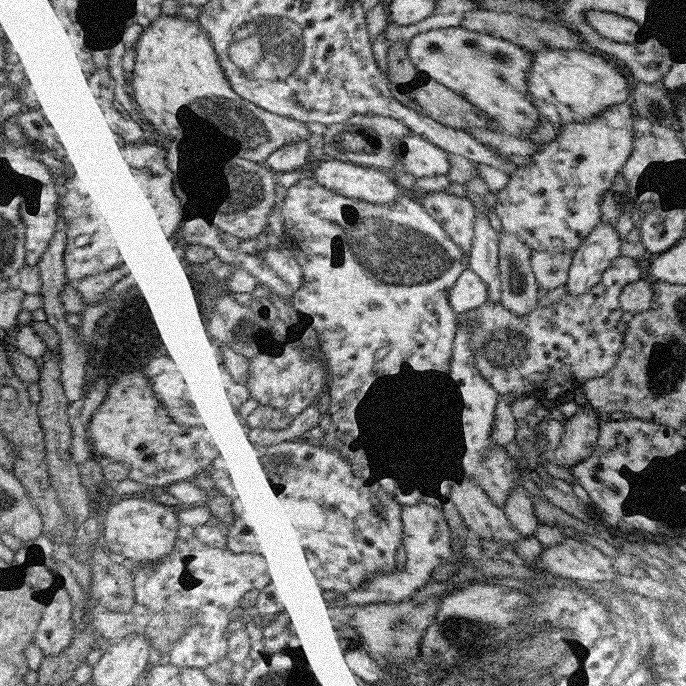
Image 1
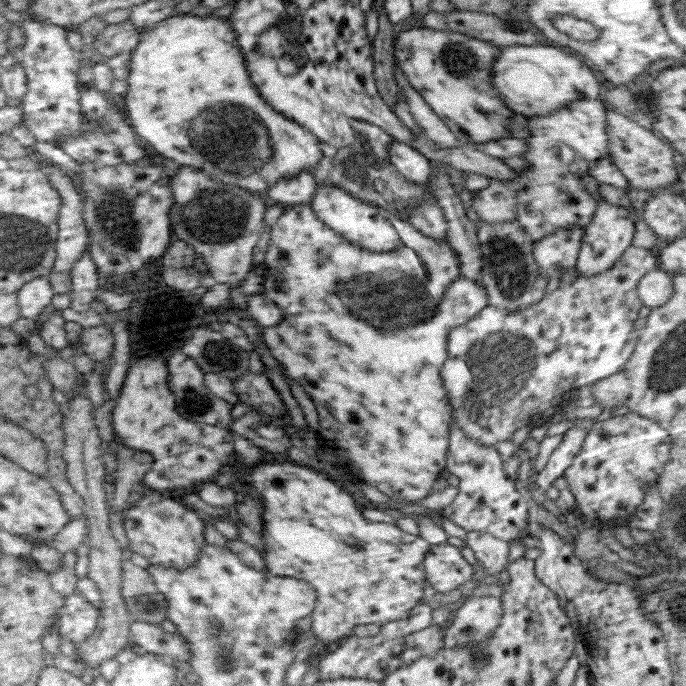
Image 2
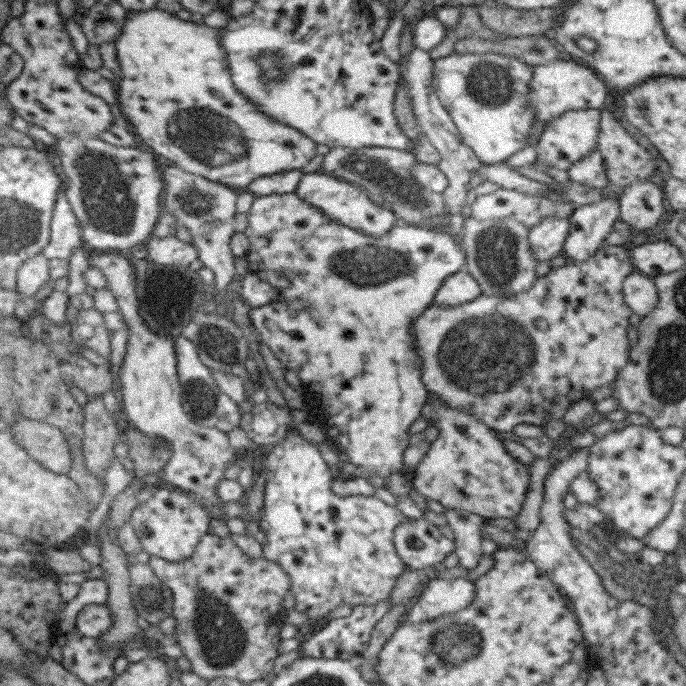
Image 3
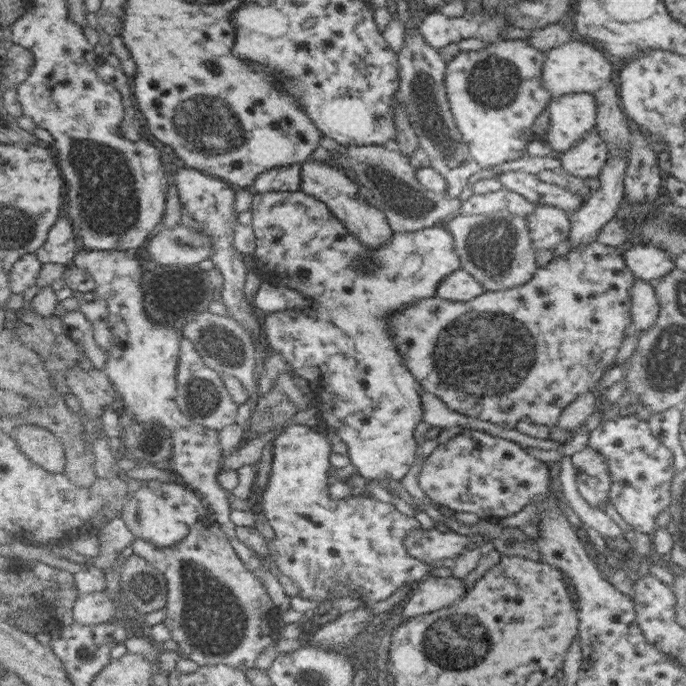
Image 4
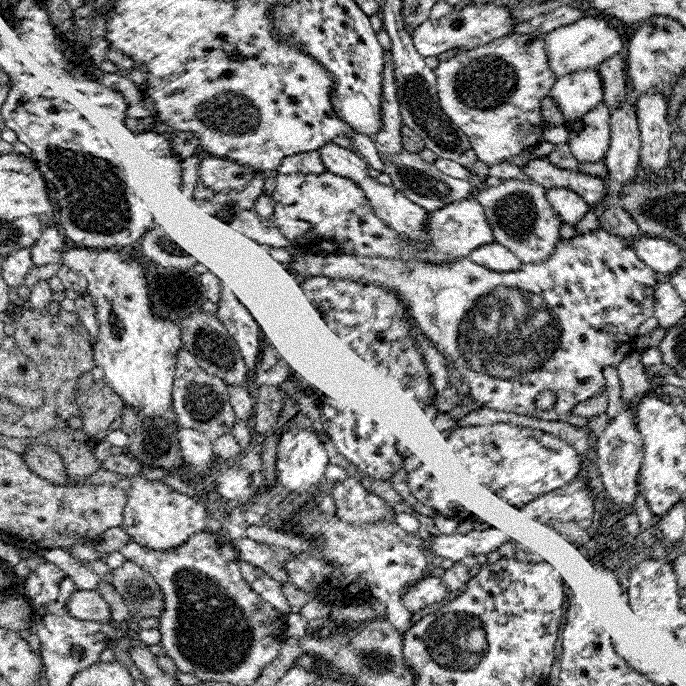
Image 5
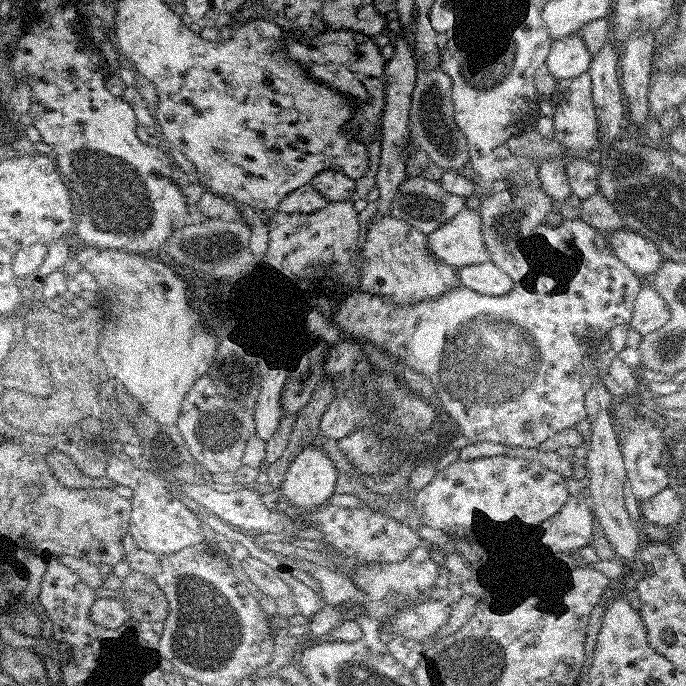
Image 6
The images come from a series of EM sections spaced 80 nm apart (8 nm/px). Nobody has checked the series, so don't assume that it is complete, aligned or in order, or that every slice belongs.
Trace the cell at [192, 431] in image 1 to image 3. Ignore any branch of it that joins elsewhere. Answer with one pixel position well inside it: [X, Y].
[151, 392]

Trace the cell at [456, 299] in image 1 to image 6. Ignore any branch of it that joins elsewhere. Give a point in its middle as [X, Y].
[488, 278]

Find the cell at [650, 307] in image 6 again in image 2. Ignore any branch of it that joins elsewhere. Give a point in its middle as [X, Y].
[656, 288]

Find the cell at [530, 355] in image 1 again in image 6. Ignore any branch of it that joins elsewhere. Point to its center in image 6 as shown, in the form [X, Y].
[499, 365]

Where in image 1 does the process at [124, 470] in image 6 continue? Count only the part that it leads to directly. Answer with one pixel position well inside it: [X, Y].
[144, 531]

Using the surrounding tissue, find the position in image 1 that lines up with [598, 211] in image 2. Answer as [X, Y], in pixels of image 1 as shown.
[598, 217]

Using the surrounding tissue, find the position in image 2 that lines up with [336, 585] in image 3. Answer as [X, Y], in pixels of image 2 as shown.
[365, 606]

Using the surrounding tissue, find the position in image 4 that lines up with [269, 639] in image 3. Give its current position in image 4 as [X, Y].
[264, 626]

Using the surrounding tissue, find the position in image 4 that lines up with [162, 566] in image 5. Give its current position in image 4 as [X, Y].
[166, 558]

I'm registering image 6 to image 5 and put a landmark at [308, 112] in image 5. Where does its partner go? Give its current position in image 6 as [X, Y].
[299, 145]

